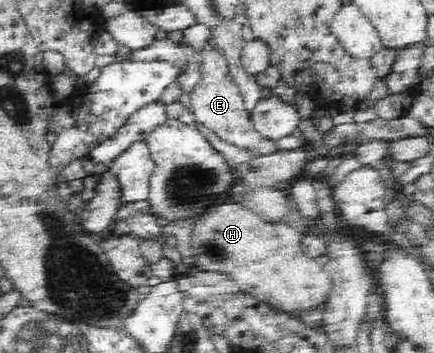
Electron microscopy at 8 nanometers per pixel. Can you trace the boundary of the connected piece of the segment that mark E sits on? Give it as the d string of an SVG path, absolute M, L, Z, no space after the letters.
M213 38L208 40L208 46L211 48L200 58L201 78L190 92L192 93L192 106L194 106L197 123L217 134L220 140L249 152L253 158L276 154L279 150L276 141L270 141L256 131L239 88L227 73L226 61L214 46Z

